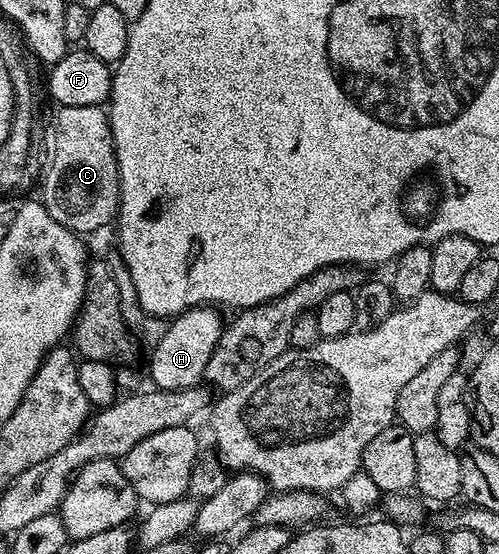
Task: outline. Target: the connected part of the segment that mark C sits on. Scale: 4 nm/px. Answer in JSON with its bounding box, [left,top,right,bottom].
[41,104,119,232]

